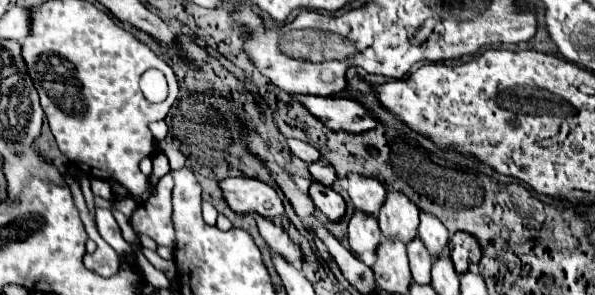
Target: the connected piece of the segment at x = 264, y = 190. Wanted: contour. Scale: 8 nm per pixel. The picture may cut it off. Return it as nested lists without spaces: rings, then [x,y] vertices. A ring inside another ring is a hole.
[[[225,178],[219,182],[225,204],[237,214],[259,214],[273,218],[283,214],[283,202],[275,188],[253,178]]]

